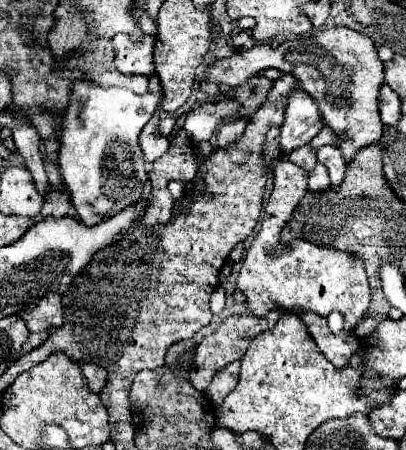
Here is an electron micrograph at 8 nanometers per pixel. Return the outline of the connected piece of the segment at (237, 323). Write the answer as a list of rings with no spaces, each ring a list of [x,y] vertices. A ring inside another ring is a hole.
[[[272,310],[272,312],[268,312],[264,318],[244,314],[244,316],[232,316],[232,318],[228,318],[226,322],[222,322],[220,328],[216,330],[216,334],[206,336],[206,338],[200,342],[200,346],[196,348],[196,354],[194,354],[194,360],[192,360],[192,368],[190,368],[190,382],[192,382],[200,392],[204,392],[204,390],[208,388],[208,384],[212,382],[214,374],[216,374],[218,370],[222,370],[226,364],[230,364],[230,362],[234,362],[234,360],[240,360],[240,358],[246,354],[246,350],[248,350],[248,342],[250,342],[254,336],[258,336],[262,330],[268,330],[270,326],[274,326],[274,322],[276,322],[278,318],[280,318],[280,314]]]

